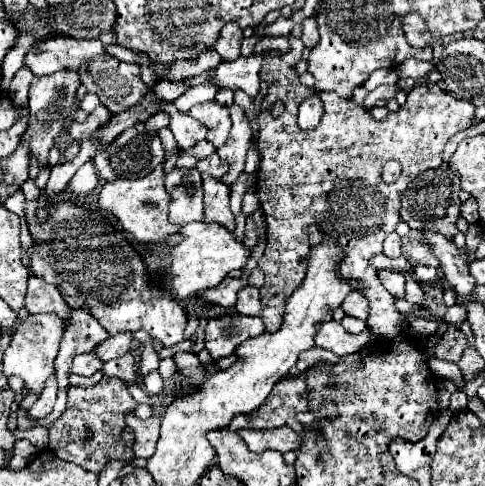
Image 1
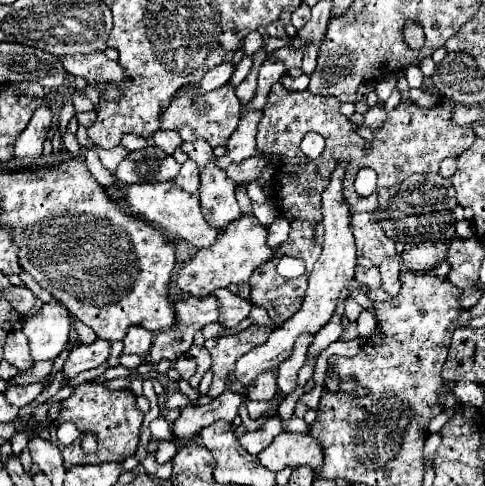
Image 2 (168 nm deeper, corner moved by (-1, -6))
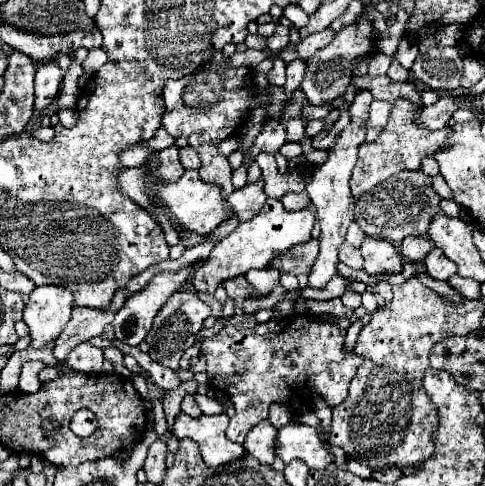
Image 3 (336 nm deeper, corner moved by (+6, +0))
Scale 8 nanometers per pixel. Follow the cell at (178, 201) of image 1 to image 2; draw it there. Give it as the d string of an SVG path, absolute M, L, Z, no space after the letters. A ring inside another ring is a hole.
M187 160L181 166L181 172L177 174L175 184L179 184L187 192L197 192L199 190L199 168L193 160Z

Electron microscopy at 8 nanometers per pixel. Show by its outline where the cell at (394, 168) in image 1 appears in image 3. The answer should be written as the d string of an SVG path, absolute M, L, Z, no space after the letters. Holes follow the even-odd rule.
M400 172L356 200L354 222L358 222L362 232L368 236L400 242L406 236L426 236L428 222L436 210L440 210L440 196L432 188L432 178L424 172Z

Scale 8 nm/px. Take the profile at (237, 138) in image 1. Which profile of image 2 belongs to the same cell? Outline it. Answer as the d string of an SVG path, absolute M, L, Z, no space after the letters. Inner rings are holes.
M265 58L261 68L259 68L259 86L257 86L257 94L255 98L245 106L245 108L263 108L265 102L267 102L267 94L271 90L271 86L275 82L279 82L279 78L287 72L285 64L281 60L269 60Z

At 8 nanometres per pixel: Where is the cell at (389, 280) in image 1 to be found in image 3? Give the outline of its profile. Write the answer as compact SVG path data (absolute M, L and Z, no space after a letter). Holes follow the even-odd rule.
M344 242L344 246L340 246L340 262L344 262L346 266L350 266L350 268L362 268L362 264L364 264L364 260L362 260L362 254L360 254L360 250L358 248L352 248L348 242Z

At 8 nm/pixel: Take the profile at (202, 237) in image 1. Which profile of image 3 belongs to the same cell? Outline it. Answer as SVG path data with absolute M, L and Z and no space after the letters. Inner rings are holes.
M268 198L266 204L258 214L254 214L250 220L238 224L224 240L220 240L214 250L210 252L208 260L202 260L196 264L192 274L192 286L198 292L214 292L218 284L222 284L228 278L246 274L252 268L264 268L276 254L286 252L290 246L310 240L312 228L314 228L314 214L310 210L298 210L298 212L286 212L282 208L280 200Z

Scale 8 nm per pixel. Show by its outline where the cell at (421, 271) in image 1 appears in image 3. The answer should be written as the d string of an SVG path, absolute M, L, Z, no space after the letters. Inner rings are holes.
M432 250L426 256L426 272L436 278L436 280L448 280L450 276L456 274L456 264L448 258L444 258L444 254L440 254L440 250Z

